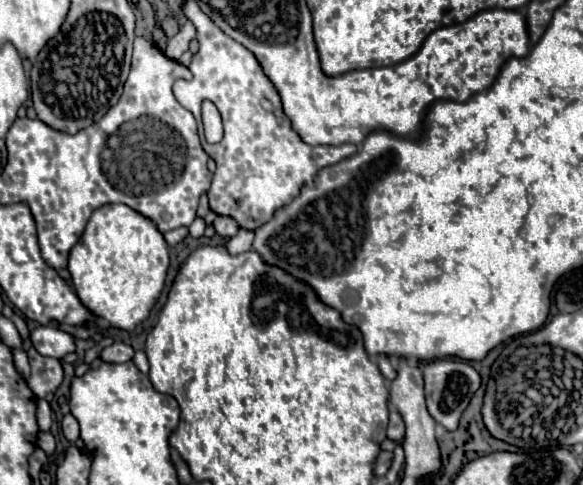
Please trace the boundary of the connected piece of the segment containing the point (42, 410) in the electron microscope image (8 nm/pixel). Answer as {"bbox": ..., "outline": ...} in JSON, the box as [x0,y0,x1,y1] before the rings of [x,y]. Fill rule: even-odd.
{"bbox":[36,399,52,431],"outline":[[[38,399],[36,412],[37,423],[40,431],[50,431],[52,425],[52,410],[49,402],[45,399]]]}

